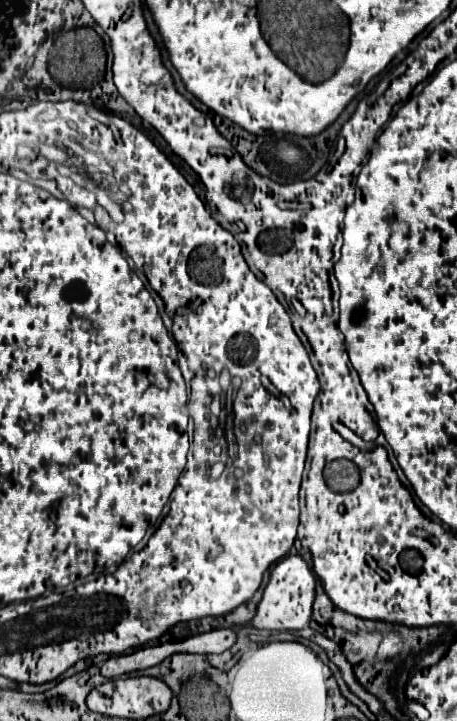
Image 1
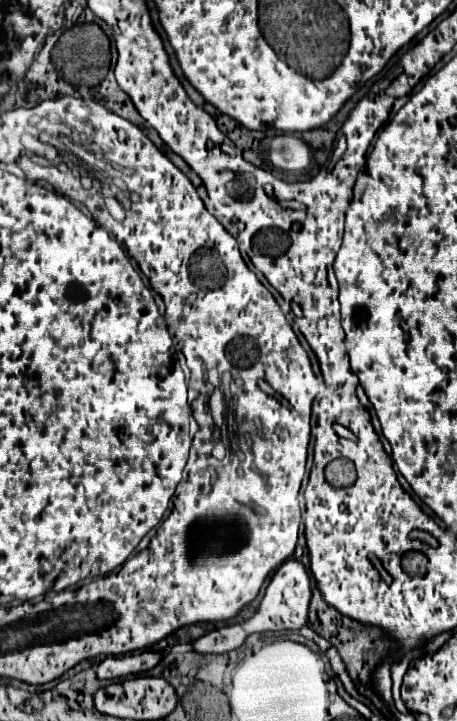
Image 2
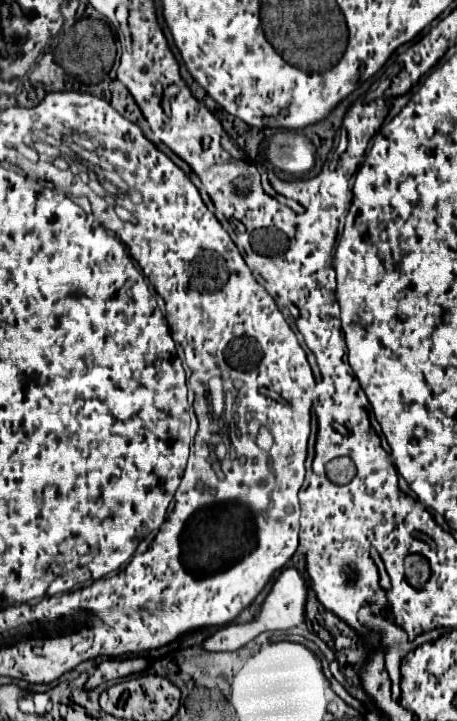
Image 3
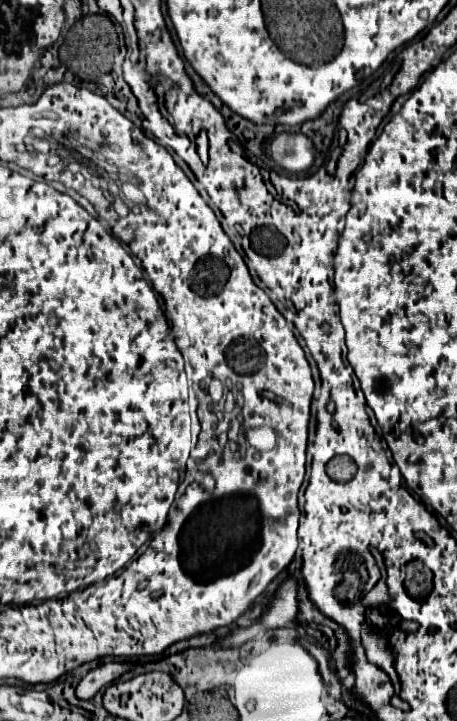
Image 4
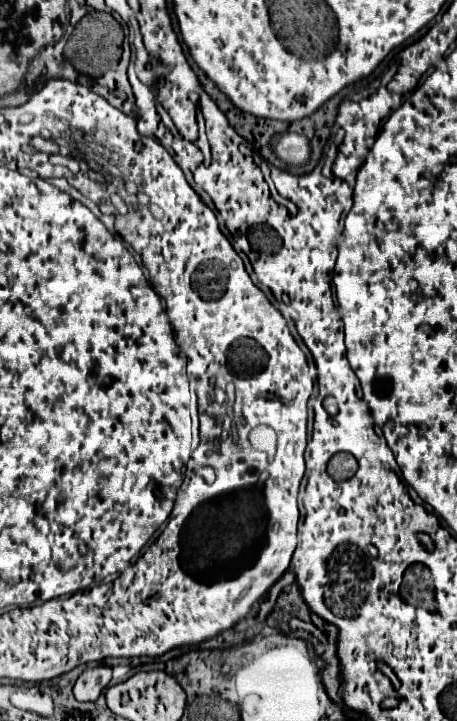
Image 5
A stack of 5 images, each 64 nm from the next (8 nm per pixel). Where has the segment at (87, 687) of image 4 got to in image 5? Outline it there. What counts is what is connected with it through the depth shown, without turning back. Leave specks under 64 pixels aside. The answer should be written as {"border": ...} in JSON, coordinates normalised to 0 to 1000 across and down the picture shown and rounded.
{"border":[[[210,924],[210,926],[188,926],[166,949],[162,949],[162,965],[171,974],[210,974],[223,963],[223,957],[236,951],[245,940],[245,926],[236,924]]]}

